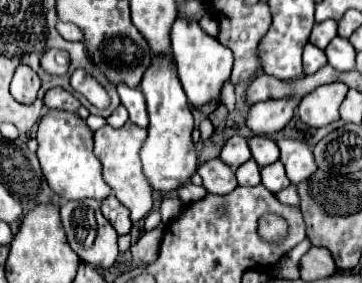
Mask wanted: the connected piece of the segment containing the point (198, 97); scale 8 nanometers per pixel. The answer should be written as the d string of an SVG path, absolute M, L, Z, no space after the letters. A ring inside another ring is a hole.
M177 18L171 26L171 50L189 104L201 106L207 104L209 100L221 100L221 86L231 76L233 52L225 48L217 38L205 34L197 20L185 18Z

